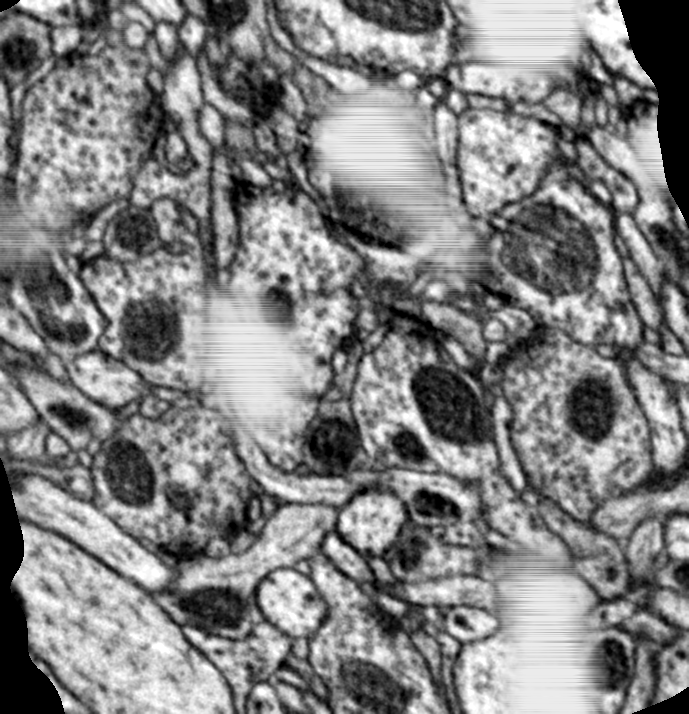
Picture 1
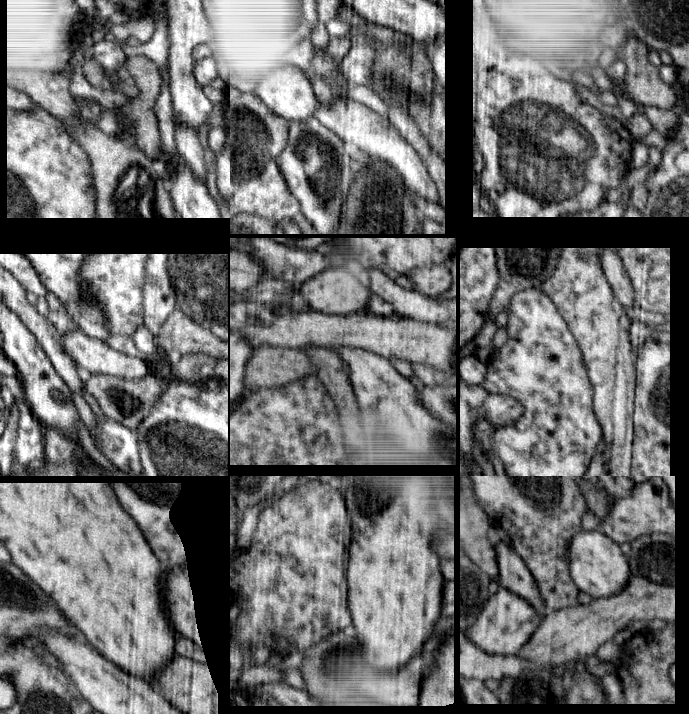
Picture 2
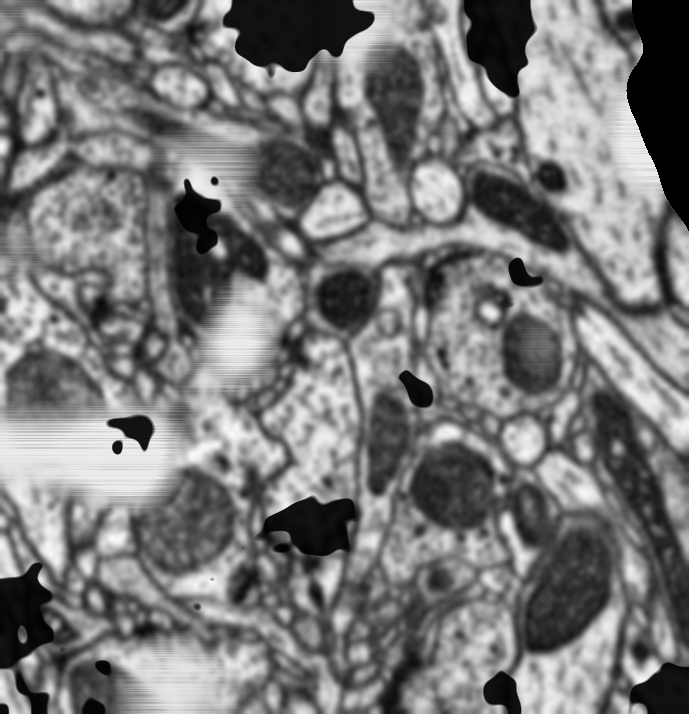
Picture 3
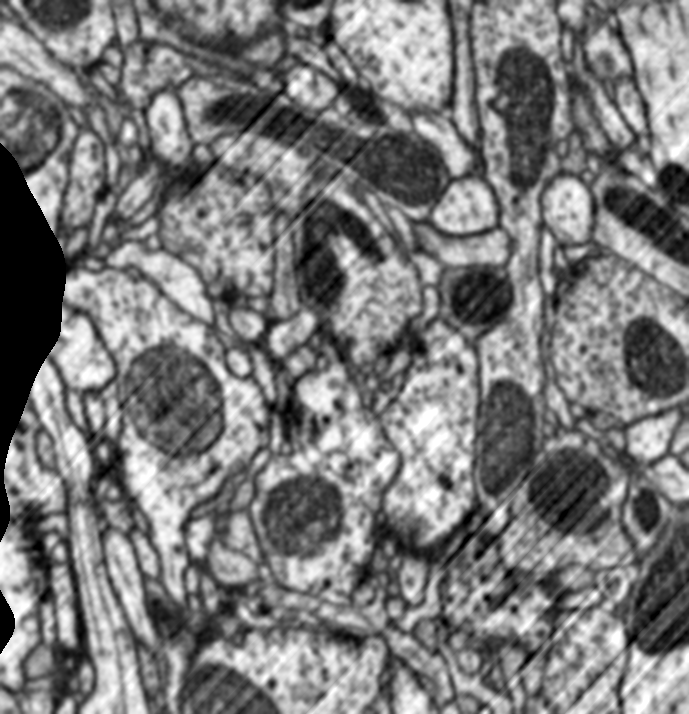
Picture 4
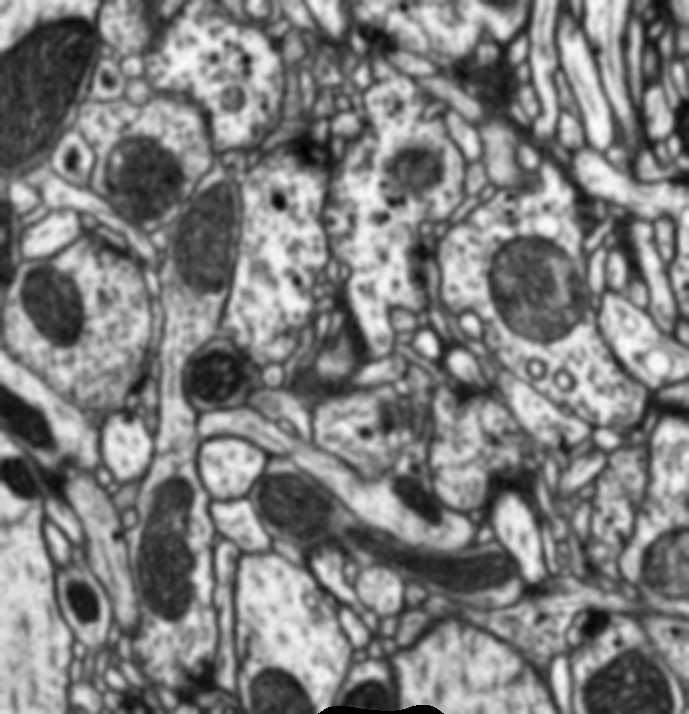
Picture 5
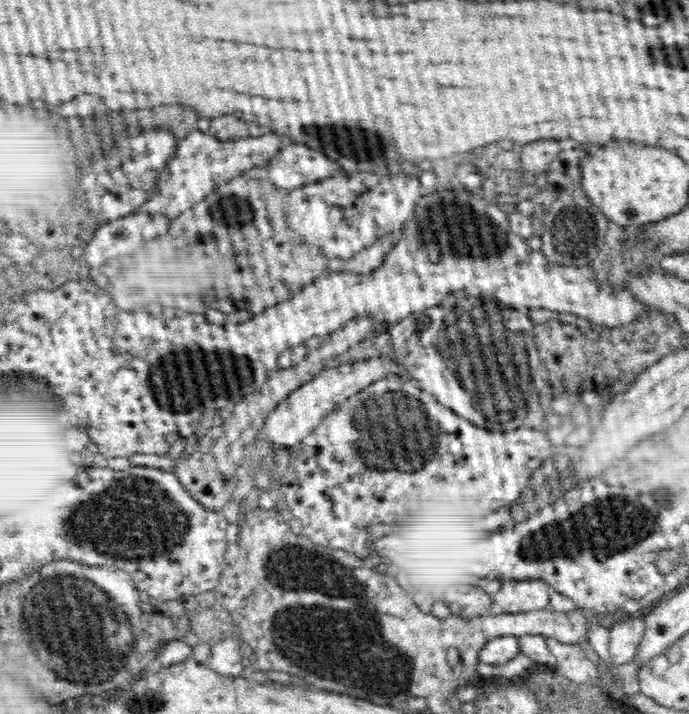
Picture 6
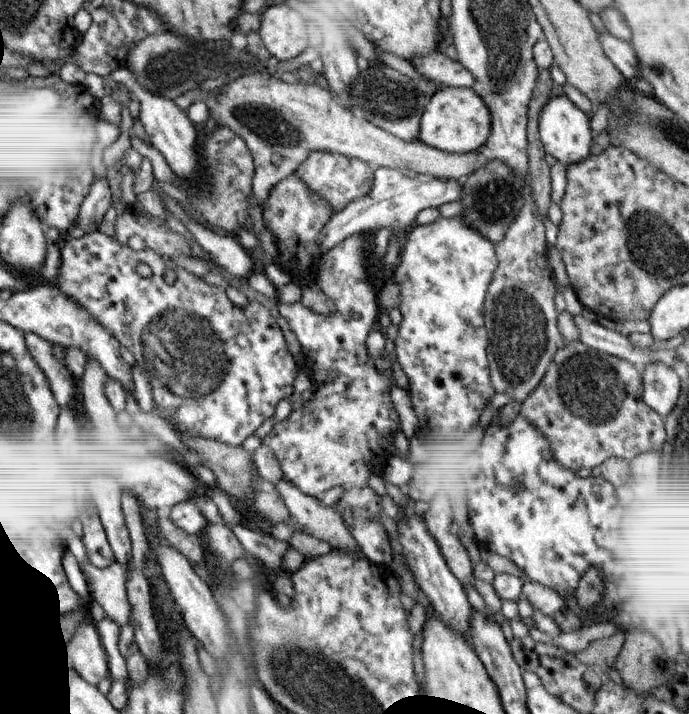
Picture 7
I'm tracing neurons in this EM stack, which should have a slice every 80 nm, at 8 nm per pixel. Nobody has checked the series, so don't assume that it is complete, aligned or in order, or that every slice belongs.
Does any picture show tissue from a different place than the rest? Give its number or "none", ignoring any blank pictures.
6

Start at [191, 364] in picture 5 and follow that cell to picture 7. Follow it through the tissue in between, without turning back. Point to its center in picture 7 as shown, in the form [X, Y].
[493, 196]

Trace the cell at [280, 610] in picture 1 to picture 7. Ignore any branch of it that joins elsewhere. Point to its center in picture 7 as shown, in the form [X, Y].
[565, 131]

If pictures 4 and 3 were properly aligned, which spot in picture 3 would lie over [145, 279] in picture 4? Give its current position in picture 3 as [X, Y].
[22, 287]

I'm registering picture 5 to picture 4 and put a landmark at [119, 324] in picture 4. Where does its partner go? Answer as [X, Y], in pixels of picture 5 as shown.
[587, 370]

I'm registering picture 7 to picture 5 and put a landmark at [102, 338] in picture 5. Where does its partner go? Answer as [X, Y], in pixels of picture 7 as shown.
[600, 223]

